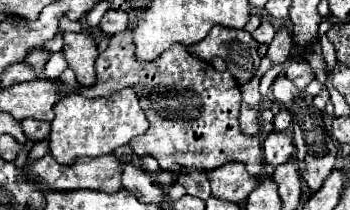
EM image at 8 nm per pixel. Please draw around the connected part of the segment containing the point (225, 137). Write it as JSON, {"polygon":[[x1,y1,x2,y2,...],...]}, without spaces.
{"polygon":[[125,30,125,32,111,36,107,50,103,50,95,62,95,72,97,72,95,86,71,88,69,84,61,82,59,78,51,80,51,82,59,88,59,94,63,94,63,96,71,94,71,92,77,92,77,94,83,94,89,98,109,96,127,86,133,86,139,96,147,94,147,118,149,118,151,126,143,136,137,136,129,142,129,146,133,148,133,152,137,156,151,154,153,158,157,158,157,162,163,170,169,170,173,174,211,172,211,170,223,166,225,162,241,162,245,166,245,170,249,170,249,174,253,174,253,176,263,174,265,160,261,154,261,138,243,134,241,128,237,126,239,106,241,106,241,90,239,90,237,80,229,72,217,72,211,62,205,62,205,60,189,54,187,46,177,44,177,46,171,46,169,50,165,50,165,54,161,54,161,58,157,58,153,62,137,62,135,46,133,46,133,32]]}

